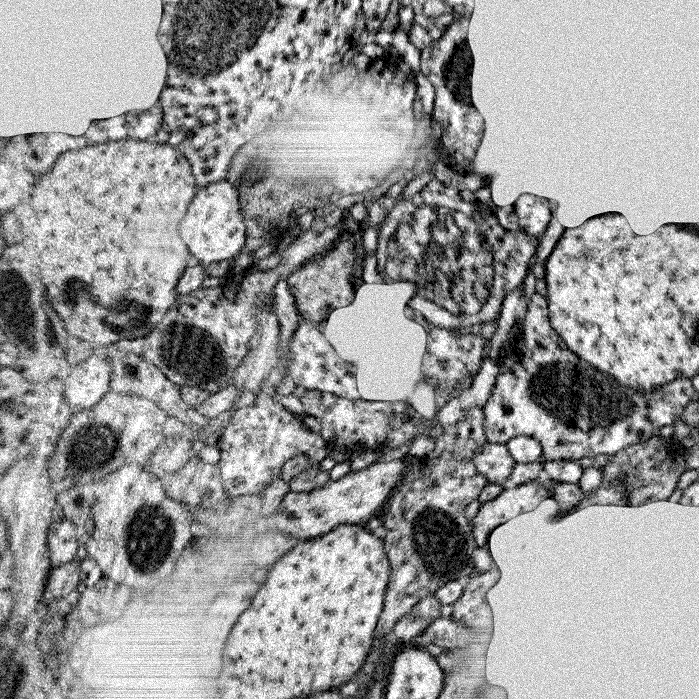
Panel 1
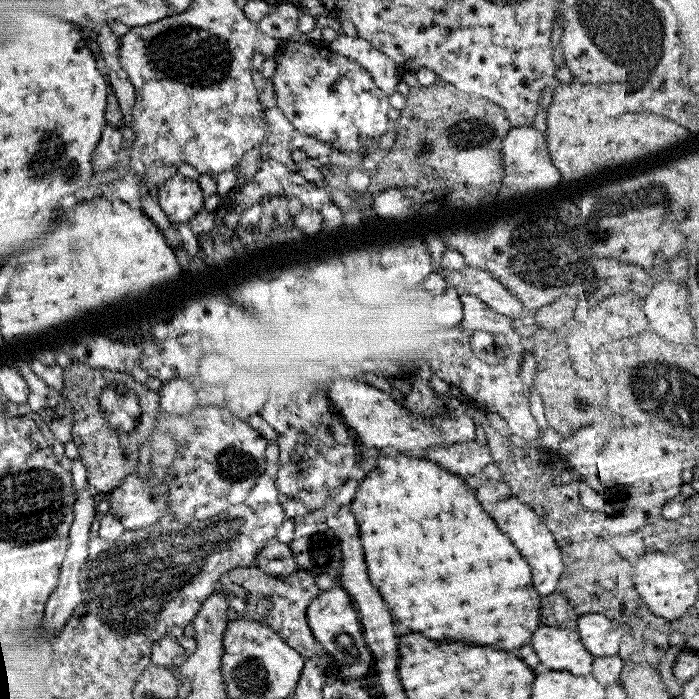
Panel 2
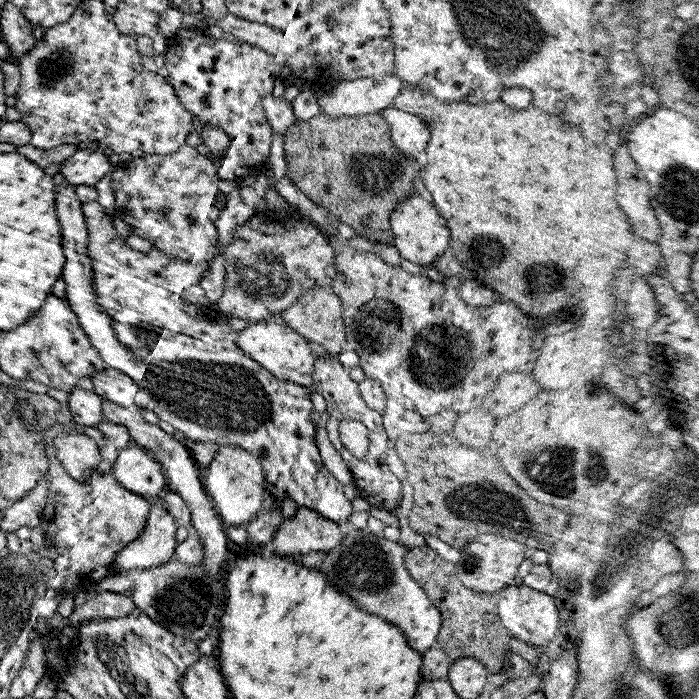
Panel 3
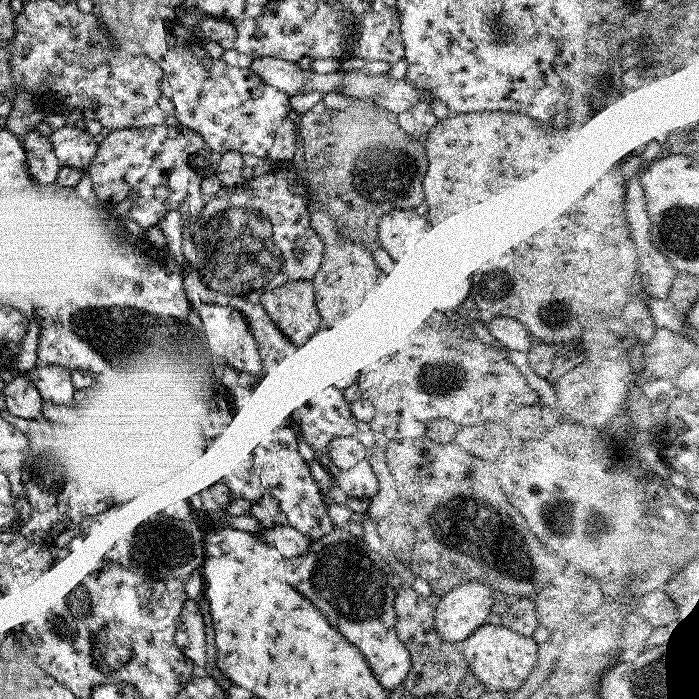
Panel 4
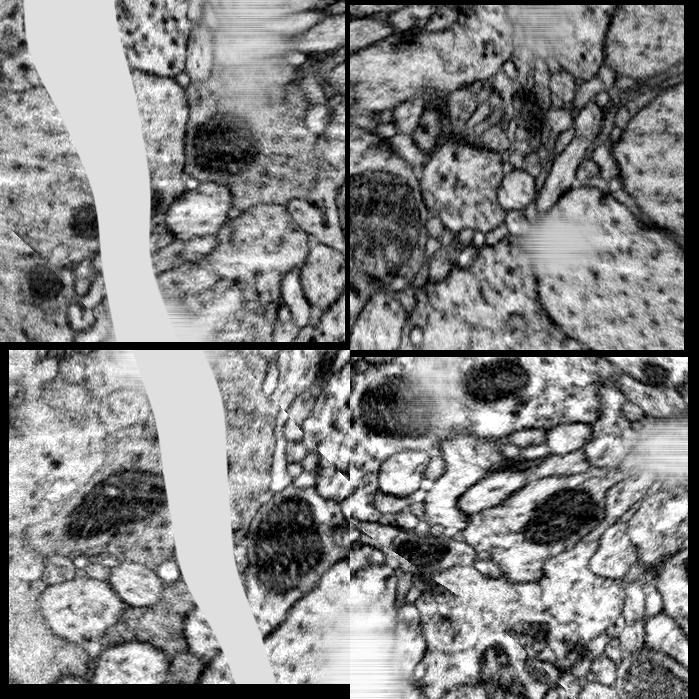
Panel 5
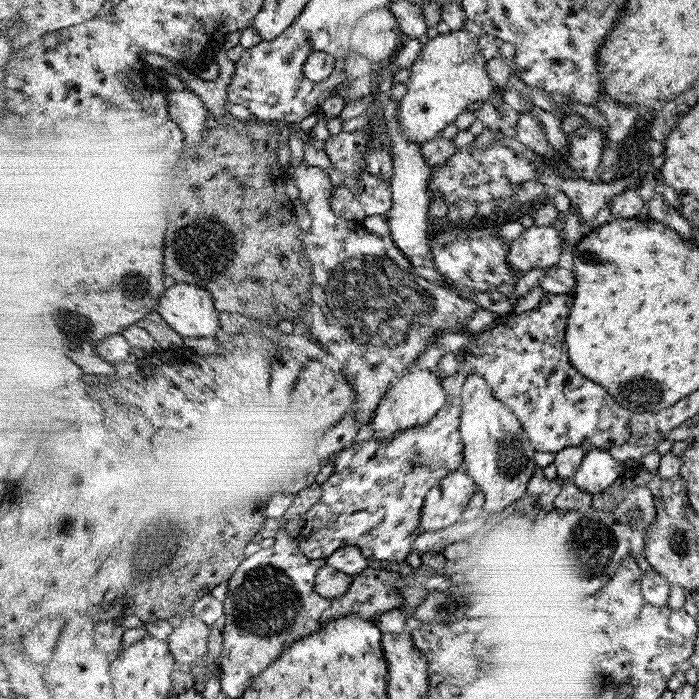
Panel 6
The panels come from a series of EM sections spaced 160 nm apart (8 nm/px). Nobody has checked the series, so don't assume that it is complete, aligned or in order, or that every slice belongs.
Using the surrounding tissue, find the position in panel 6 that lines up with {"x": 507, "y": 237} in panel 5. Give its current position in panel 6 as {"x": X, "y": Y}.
{"x": 550, "y": 290}

